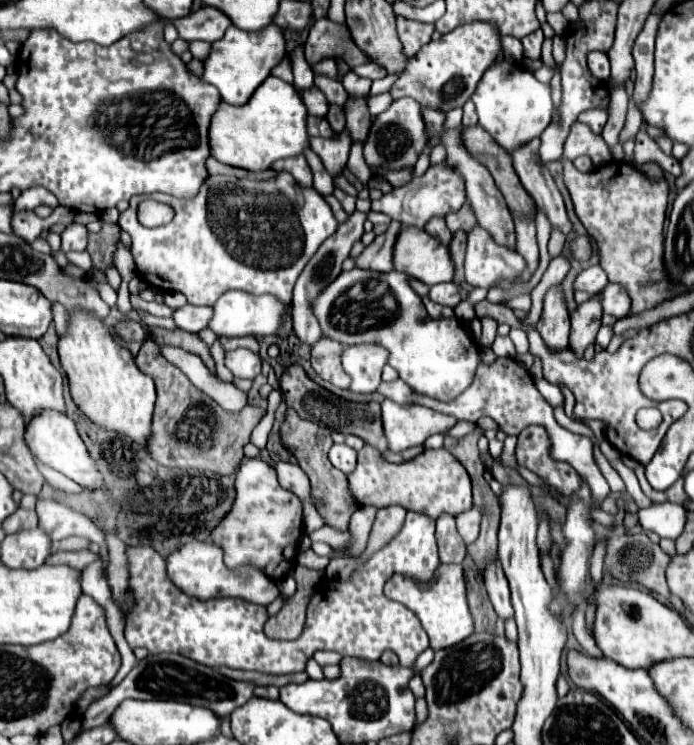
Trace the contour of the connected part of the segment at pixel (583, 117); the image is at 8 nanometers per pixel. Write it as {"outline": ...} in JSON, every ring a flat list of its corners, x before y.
{"outline":[[588,109,586,113,578,115,578,121,590,125,594,133,602,133,602,127,606,125,606,117,608,113,602,113,602,109]]}

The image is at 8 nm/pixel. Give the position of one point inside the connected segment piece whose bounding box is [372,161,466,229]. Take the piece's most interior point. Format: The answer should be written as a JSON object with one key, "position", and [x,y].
{"position":[439,191]}

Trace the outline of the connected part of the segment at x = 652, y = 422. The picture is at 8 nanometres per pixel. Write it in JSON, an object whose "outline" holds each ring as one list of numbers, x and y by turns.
{"outline":[[642,408,636,415,636,422,642,429,654,429,659,426,662,421,662,415,656,408]]}

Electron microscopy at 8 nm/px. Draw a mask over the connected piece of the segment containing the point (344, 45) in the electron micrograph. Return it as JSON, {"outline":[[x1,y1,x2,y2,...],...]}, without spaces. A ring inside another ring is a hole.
{"outline":[[328,17,314,21,314,25,310,27,310,35,308,35,304,53,306,53,308,63,320,61,322,57,340,55,352,69,368,61,366,53,362,53,362,49,354,45,350,31,346,29,346,23,334,25,332,21,328,21]]}

